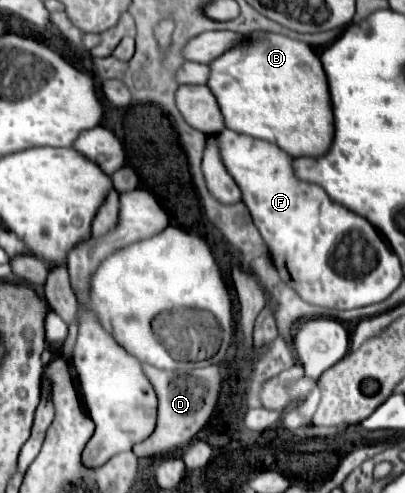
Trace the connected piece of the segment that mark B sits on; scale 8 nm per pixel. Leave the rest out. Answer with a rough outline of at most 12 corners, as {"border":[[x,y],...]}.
{"border":[[248,32],[212,60],[226,128],[294,158],[334,132],[306,42]]}

